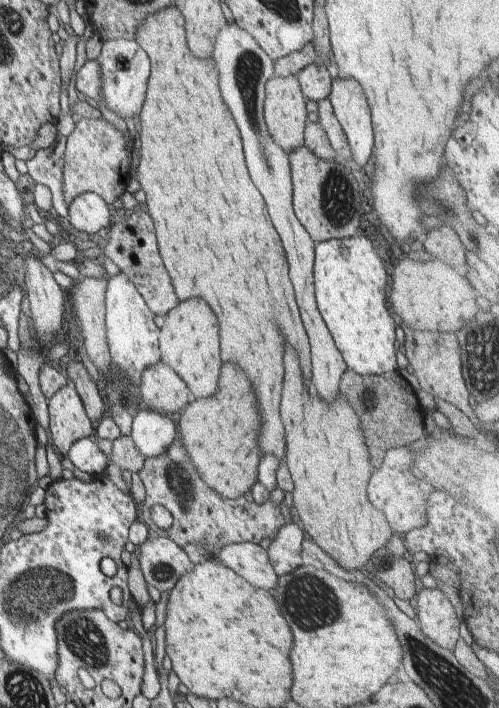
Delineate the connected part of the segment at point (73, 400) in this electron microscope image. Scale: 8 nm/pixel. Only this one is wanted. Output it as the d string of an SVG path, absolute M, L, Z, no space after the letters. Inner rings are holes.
M71 381L47 400L47 410L50 444L61 457L69 452L74 442L89 437L95 430Z

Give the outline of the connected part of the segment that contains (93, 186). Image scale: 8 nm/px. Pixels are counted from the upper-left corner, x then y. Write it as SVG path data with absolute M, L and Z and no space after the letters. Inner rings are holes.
M104 118L82 119L67 138L63 155L63 192L70 205L74 198L86 192L98 194L108 206L125 192L131 174L130 148L122 132Z

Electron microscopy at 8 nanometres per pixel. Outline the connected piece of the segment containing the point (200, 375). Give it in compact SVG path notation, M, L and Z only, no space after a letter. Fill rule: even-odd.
M200 298L179 302L178 306L164 316L164 326L159 330L161 362L170 366L187 385L192 397L212 396L218 388L220 374L220 344L216 316L208 304Z

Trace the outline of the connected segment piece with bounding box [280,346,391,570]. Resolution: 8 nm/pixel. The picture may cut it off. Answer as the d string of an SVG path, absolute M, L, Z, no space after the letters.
M290 346L284 356L284 368L286 368L286 376L282 384L280 414L282 414L287 449L284 462L293 481L293 490L289 495L288 503L298 512L308 539L316 543L345 570L348 568L364 569L376 552L387 547L391 536L386 518L366 498L366 484L368 484L370 474L374 472L374 466L370 464L368 448L364 444L365 438L362 438L362 432L358 430L359 417L350 408L345 396L340 393L330 405L324 403L315 391L312 396L312 387L310 387L310 396L308 396L308 392L302 386L298 356L296 352L292 352Z

